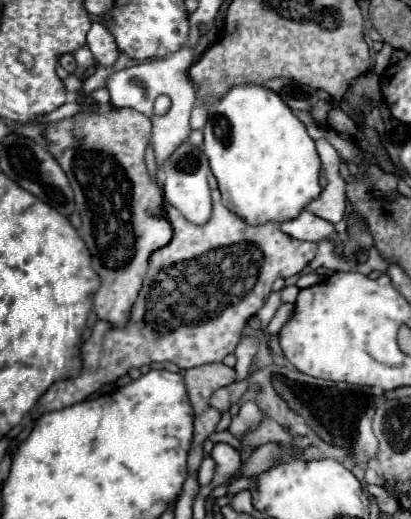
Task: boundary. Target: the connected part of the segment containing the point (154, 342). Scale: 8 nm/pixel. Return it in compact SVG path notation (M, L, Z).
M213 190L213 214L211 220L203 226L191 224L189 220L185 220L185 216L179 210L175 210L169 204L165 204L165 212L173 226L173 240L165 248L159 248L151 254L149 272L143 280L139 298L131 310L129 324L125 328L113 328L111 324L97 320L89 340L81 346L83 364L79 376L55 382L39 398L35 410L31 412L33 418L87 400L105 384L111 384L117 378L125 376L129 368L141 368L153 362L173 362L179 368L187 370L209 362L221 362L227 354L235 352L235 346L241 340L243 326L265 304L267 296L271 294L273 282L279 276L285 276L285 272L291 272L291 276L299 274L315 258L317 252L317 242L295 240L279 232L277 224L249 226L245 220L241 220L223 206L219 190Z

